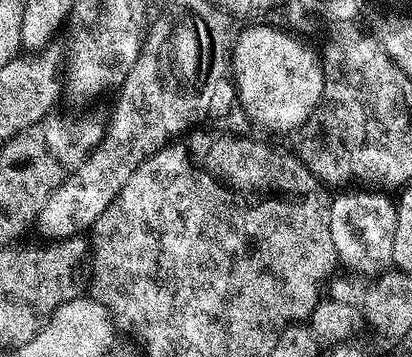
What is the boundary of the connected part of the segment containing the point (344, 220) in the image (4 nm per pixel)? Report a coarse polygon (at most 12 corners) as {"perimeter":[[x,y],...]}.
{"perimeter":[[340,192],[328,205],[337,261],[356,274],[392,264],[393,197]]}

